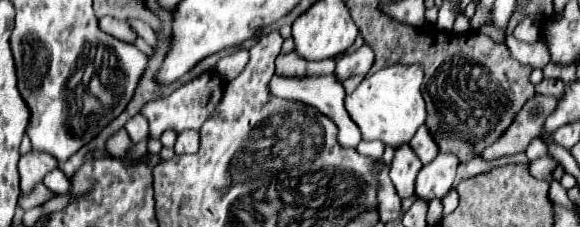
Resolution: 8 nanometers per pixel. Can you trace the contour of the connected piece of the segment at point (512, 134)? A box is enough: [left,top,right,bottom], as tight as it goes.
[482,95,558,159]

